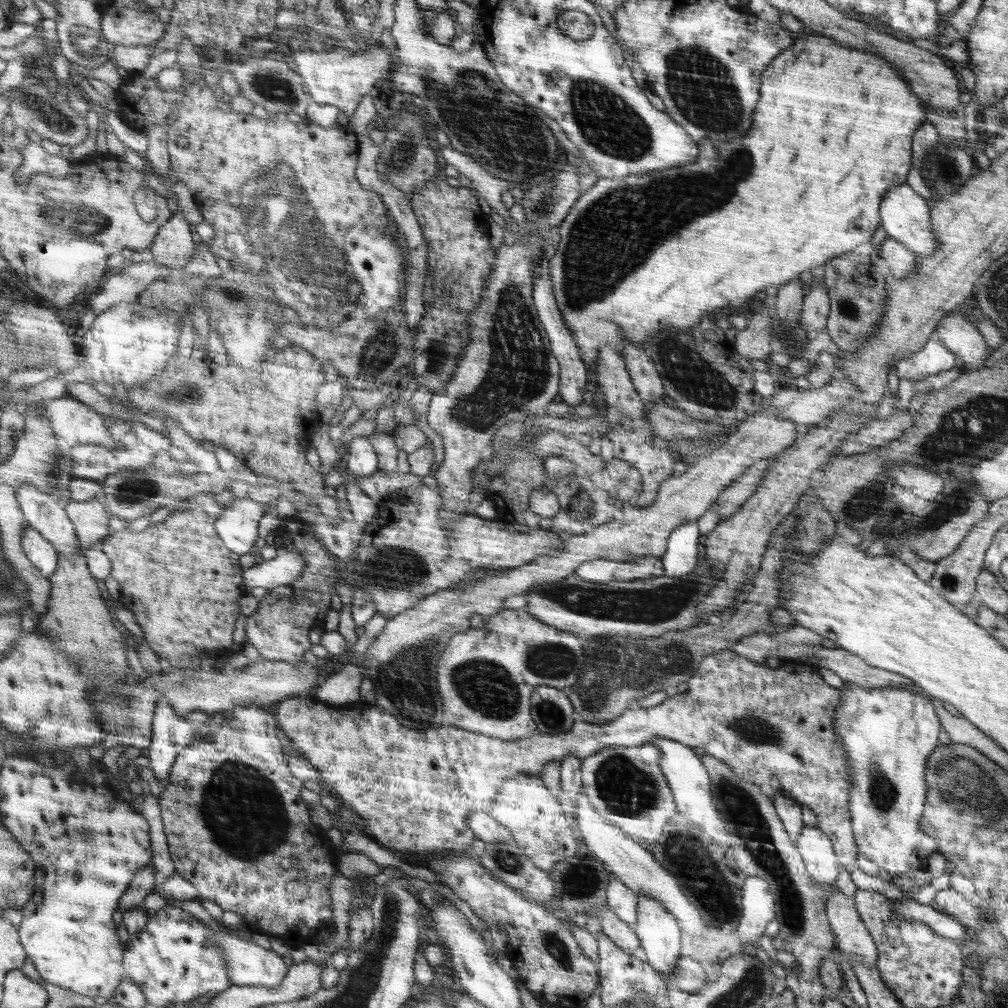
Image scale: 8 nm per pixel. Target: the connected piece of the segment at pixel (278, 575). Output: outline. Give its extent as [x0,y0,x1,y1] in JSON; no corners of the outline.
[242,548,304,590]

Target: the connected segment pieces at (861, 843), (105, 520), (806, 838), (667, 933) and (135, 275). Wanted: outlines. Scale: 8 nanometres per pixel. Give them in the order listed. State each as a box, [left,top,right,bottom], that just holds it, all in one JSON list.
[[834,681,940,876],[67,497,111,549],[796,824,844,884],[630,896,680,976],[92,260,171,317]]

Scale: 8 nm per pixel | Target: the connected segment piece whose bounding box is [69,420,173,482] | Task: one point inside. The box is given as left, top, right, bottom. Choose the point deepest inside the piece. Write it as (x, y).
(139, 444)

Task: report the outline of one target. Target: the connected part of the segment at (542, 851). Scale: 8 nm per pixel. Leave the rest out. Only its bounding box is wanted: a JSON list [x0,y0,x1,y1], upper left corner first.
[488,773,580,873]

